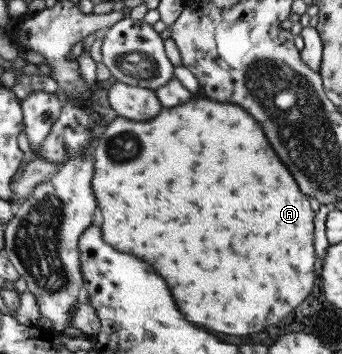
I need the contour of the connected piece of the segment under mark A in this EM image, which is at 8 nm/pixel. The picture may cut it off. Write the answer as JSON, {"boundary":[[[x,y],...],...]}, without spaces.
{"boundary":[[[205,96],[191,97],[179,106],[159,109],[159,114],[144,121],[130,121],[123,117],[114,117],[103,128],[96,138],[92,150],[93,174],[91,190],[97,200],[97,208],[101,212],[101,234],[105,230],[105,242],[125,254],[133,254],[143,258],[165,282],[171,290],[171,296],[179,310],[187,316],[191,324],[207,324],[205,330],[223,332],[231,336],[244,336],[251,332],[259,332],[269,324],[279,322],[293,308],[309,298],[313,286],[314,251],[314,210],[310,207],[308,196],[303,194],[287,168],[277,160],[275,152],[267,144],[259,123],[241,105],[217,102]]]}

